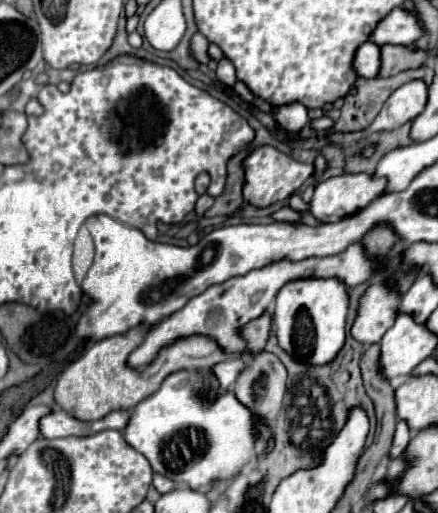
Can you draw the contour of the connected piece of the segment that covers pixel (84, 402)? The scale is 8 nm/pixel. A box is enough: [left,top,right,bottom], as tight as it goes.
[54,311,272,421]

